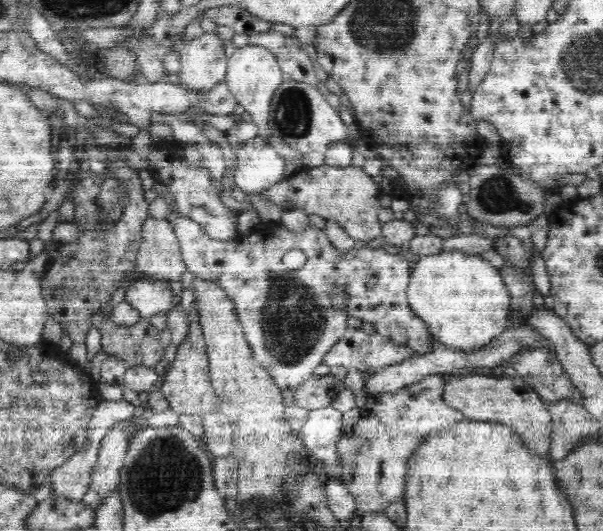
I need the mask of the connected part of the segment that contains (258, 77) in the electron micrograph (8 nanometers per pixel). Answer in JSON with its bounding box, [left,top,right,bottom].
[225,44,283,142]

